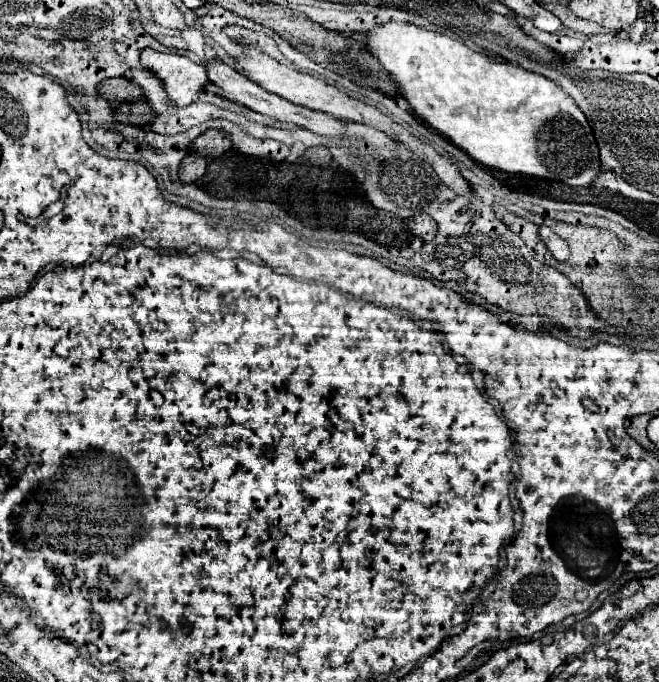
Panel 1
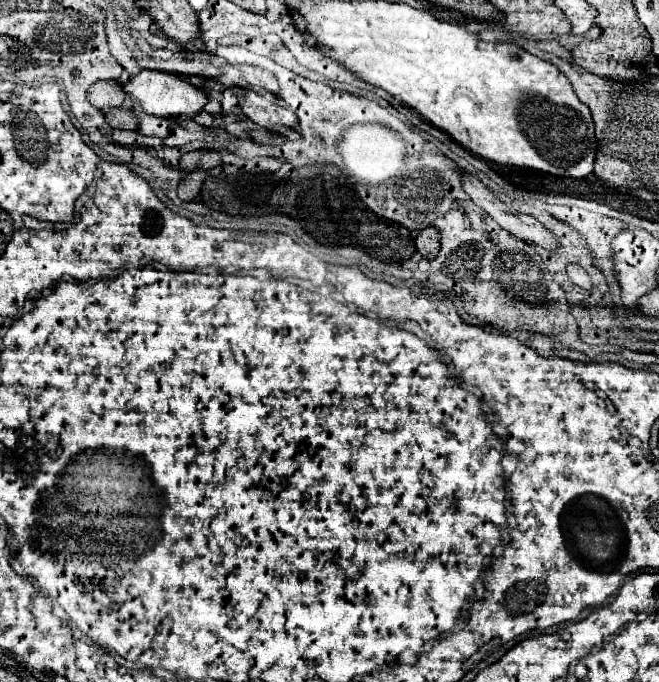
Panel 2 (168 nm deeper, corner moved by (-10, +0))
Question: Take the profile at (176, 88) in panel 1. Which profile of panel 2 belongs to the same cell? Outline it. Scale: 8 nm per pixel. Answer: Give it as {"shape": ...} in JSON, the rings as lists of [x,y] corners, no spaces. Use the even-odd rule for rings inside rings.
{"shape":[[[142,70],[140,74],[132,76],[122,90],[132,96],[138,98],[138,102],[142,104],[146,114],[158,116],[158,118],[168,118],[168,116],[196,116],[198,112],[202,112],[204,102],[208,100],[208,94],[202,92],[202,88],[192,86],[190,82],[182,80],[178,74],[164,74],[164,72],[156,72],[156,70]]]}

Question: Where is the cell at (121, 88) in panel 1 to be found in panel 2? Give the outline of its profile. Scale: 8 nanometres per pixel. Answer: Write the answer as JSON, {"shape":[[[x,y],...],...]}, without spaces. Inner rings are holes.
{"shape":[[[102,80],[88,88],[88,102],[98,106],[102,112],[108,112],[114,106],[122,106],[126,96],[122,96],[122,86],[116,80]]]}

